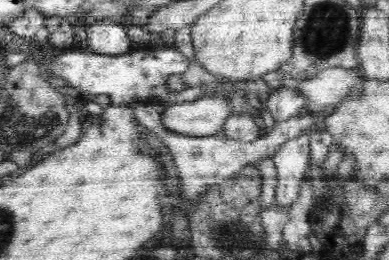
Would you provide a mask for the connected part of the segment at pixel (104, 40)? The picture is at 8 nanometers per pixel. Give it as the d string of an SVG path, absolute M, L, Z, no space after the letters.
M111 19L95 21L86 29L86 51L99 55L123 55L131 51L133 45L125 32L124 23L117 24Z

